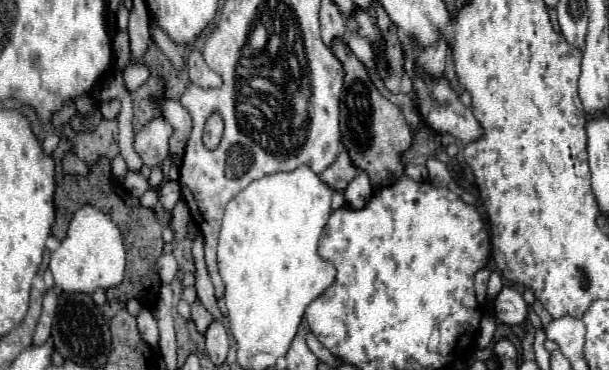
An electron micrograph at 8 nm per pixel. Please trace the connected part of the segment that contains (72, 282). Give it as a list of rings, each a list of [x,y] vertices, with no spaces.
[[[82,205],[70,221],[68,235],[50,257],[54,283],[68,293],[94,293],[96,289],[116,287],[124,279],[126,253],[116,223],[92,205]]]

